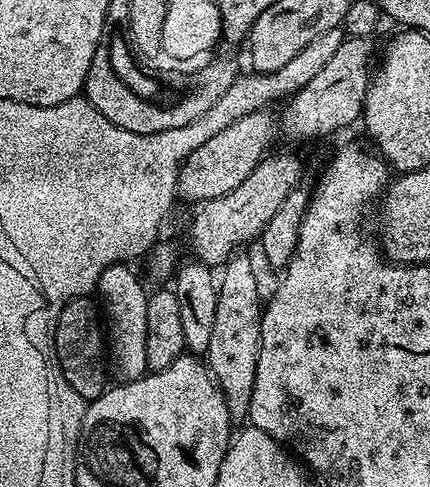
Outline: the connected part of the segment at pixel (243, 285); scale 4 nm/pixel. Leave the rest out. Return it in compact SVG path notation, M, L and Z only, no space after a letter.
M232 255L222 266L217 281L219 298L217 316L213 319L213 332L205 354L205 364L211 376L219 382L232 422L246 422L253 399L253 379L257 375L257 355L260 353L261 319L264 306L259 305L259 281L255 278L255 265L247 257Z

